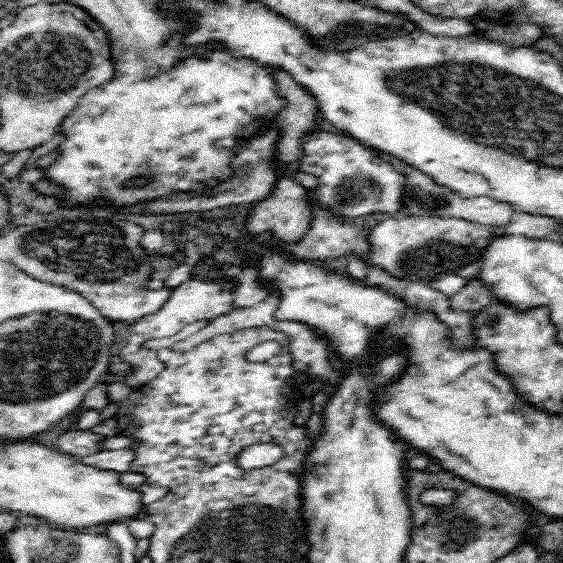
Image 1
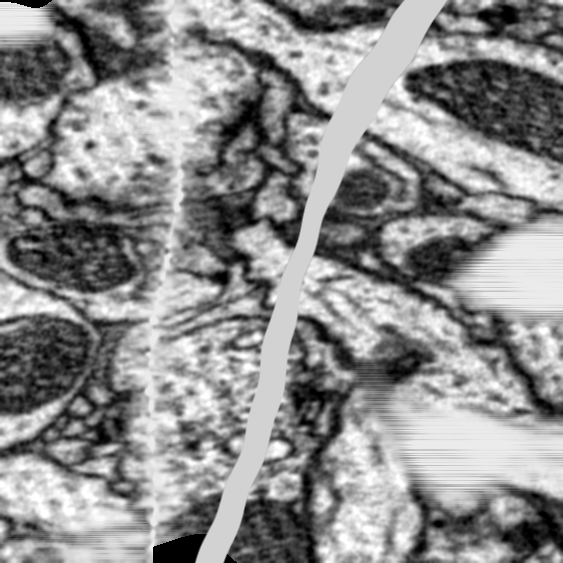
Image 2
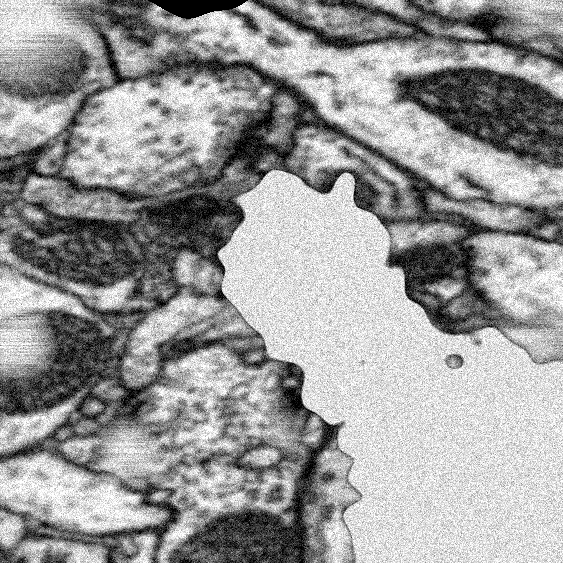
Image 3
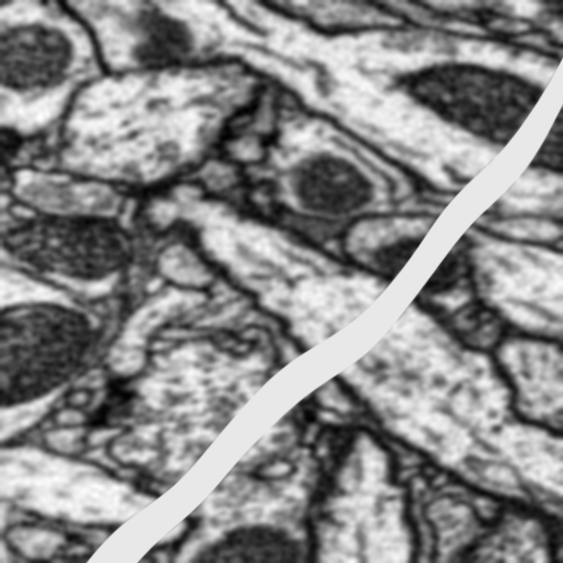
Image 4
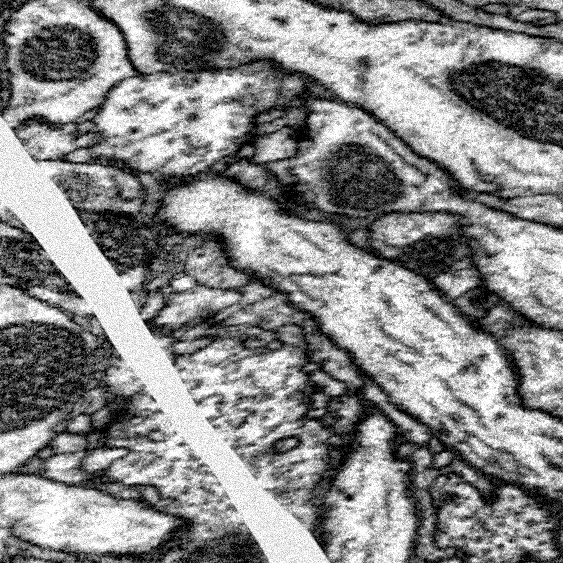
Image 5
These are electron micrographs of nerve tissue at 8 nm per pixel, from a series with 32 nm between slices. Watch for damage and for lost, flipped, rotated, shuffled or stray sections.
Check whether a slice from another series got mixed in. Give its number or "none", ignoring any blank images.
none

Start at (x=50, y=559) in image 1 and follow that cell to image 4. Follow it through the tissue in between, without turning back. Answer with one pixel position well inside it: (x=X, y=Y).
(x=33, y=544)

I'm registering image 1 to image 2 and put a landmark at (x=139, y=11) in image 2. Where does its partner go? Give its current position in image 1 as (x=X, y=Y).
(x=158, y=9)

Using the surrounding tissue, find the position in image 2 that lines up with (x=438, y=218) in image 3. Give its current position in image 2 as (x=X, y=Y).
(x=452, y=214)

